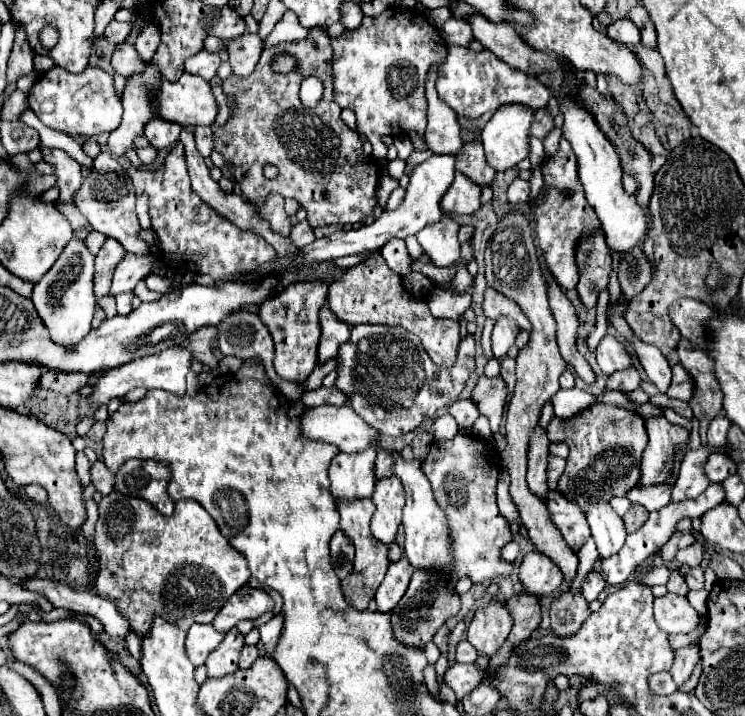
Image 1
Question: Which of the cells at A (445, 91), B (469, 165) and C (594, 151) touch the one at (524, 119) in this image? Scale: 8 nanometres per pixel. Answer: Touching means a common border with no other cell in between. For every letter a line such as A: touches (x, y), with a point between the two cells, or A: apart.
A: touches (520, 102)
B: touches (485, 155)
C: apart

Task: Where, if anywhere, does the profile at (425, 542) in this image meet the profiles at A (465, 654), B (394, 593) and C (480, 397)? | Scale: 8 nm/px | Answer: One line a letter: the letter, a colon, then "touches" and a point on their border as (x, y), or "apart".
A: apart
B: touches (408, 561)
C: apart

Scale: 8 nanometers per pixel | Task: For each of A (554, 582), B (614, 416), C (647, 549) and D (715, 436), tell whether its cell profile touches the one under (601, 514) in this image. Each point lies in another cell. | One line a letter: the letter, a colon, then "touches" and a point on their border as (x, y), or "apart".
A: apart
B: touches (596, 501)
C: touches (617, 551)
D: apart

